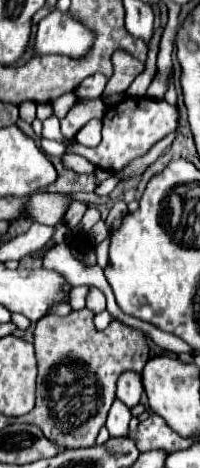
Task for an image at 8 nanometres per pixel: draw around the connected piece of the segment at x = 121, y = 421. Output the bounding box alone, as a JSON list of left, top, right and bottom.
[107,400,131,436]

